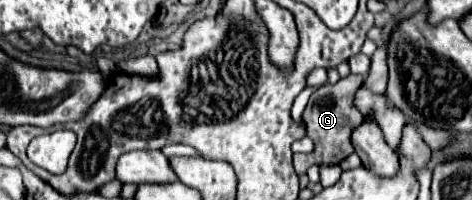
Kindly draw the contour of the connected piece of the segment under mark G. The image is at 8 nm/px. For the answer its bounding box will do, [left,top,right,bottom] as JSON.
[295,75,363,175]

